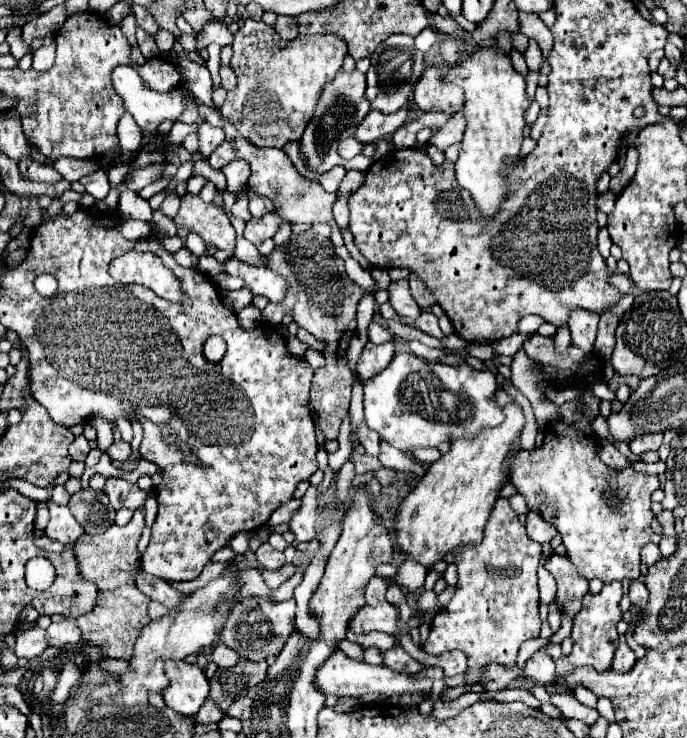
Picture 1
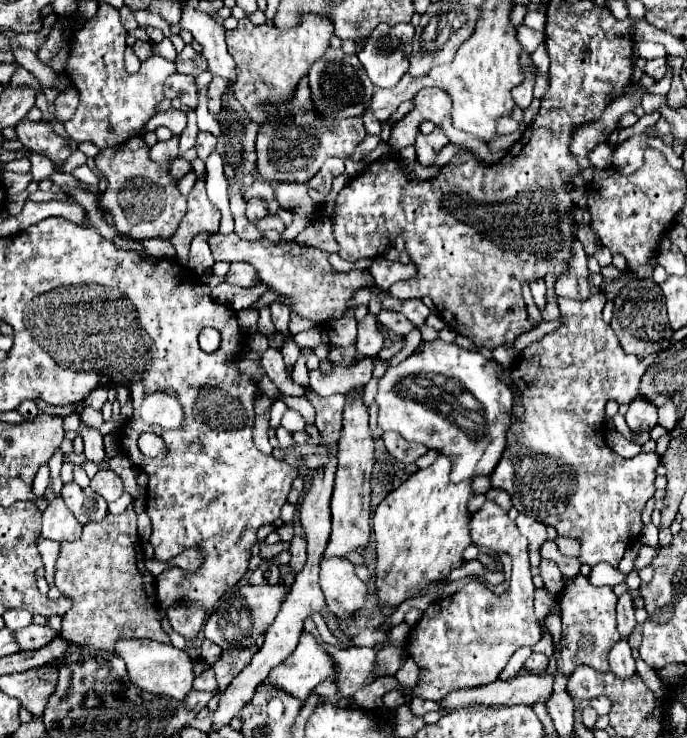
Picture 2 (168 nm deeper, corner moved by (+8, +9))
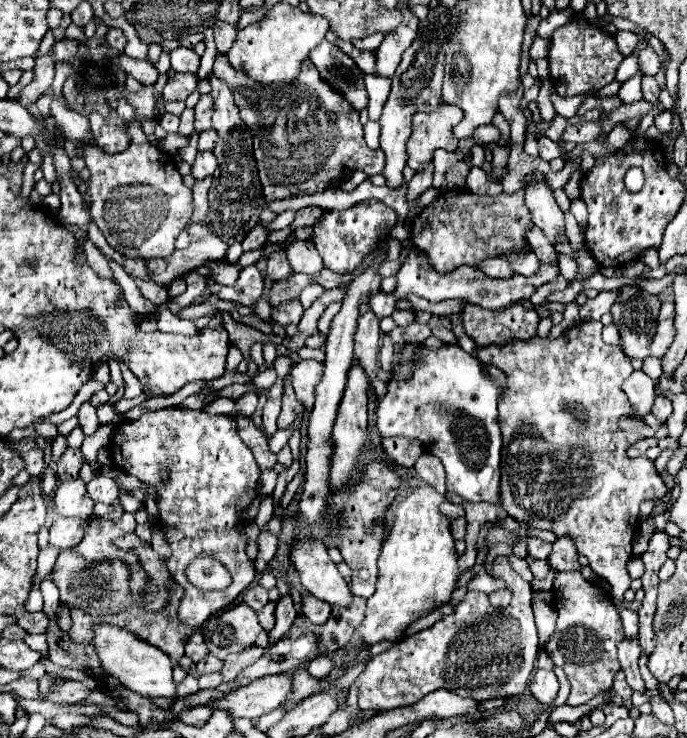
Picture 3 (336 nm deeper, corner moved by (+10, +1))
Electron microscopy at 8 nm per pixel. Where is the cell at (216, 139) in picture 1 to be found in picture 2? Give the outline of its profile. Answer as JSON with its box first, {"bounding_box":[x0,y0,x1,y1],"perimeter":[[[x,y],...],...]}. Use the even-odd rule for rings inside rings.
{"bounding_box":[196,133,216,161],"perimeter":[[[198,133],[198,141],[196,141],[196,151],[198,157],[204,161],[216,147],[216,137],[212,133]]]}

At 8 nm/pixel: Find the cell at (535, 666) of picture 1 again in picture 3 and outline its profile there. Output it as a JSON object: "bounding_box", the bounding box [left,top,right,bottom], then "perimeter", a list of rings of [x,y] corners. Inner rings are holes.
{"bounding_box":[530,669,558,705],"perimeter":[[[536,669],[530,679],[530,691],[542,705],[552,705],[558,693],[558,679],[552,671]]]}

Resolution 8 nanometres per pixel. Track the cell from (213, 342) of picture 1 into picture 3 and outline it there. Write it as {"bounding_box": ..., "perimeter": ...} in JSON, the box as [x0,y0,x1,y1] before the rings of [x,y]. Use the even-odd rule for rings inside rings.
{"bounding_box":[226,346,243,372],"perimeter":[[[231,346],[229,350],[231,351],[229,351],[227,355],[226,372],[234,372],[234,369],[242,361],[243,355],[235,346]]]}

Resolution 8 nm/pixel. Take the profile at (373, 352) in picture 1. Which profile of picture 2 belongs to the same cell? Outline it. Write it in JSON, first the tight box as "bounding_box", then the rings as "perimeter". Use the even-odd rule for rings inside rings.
{"bounding_box":[356,315,384,357],"perimeter":[[[368,315],[364,321],[358,323],[358,341],[356,341],[356,351],[362,357],[374,357],[384,345],[382,331],[378,329],[378,321],[374,315]]]}

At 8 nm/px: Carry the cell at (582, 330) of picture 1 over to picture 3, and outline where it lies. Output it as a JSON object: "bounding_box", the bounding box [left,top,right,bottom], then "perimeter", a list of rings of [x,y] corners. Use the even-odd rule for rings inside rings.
{"bounding_box":[526,183,566,247],"perimeter":[[[528,183],[526,205],[528,205],[528,209],[532,209],[534,225],[540,227],[544,231],[544,235],[548,237],[548,241],[556,247],[558,235],[566,227],[564,227],[564,213],[556,205],[552,191],[542,183]]]}

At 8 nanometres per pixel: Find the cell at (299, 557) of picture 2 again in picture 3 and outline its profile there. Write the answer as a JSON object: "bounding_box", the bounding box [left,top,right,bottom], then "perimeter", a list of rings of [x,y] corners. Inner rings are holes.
{"bounding_box":[268,591,296,643],"perimeter":[[[288,591],[288,595],[280,597],[278,603],[276,603],[276,625],[268,633],[270,635],[270,643],[274,643],[276,639],[280,639],[290,629],[290,625],[294,623],[294,619],[296,619],[296,611],[294,611],[292,597],[290,597],[290,591]]]}

